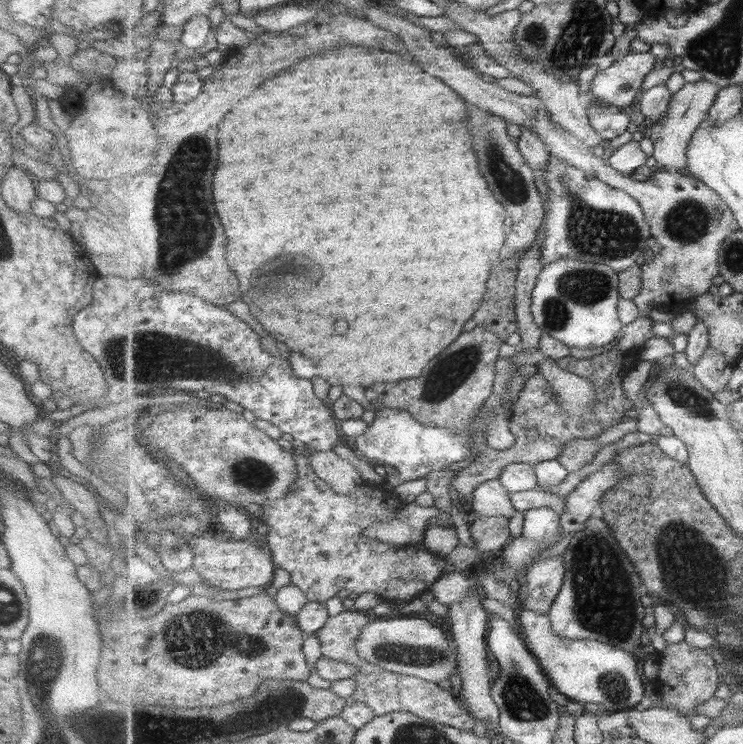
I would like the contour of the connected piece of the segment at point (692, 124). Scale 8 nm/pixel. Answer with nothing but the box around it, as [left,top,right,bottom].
[650,78,721,173]

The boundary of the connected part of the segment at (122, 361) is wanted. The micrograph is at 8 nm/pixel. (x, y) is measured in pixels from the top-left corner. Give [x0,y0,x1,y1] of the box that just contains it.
[72,265,345,451]

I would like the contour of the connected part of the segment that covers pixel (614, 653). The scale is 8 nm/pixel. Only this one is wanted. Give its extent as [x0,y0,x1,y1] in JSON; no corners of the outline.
[518,608,648,712]

